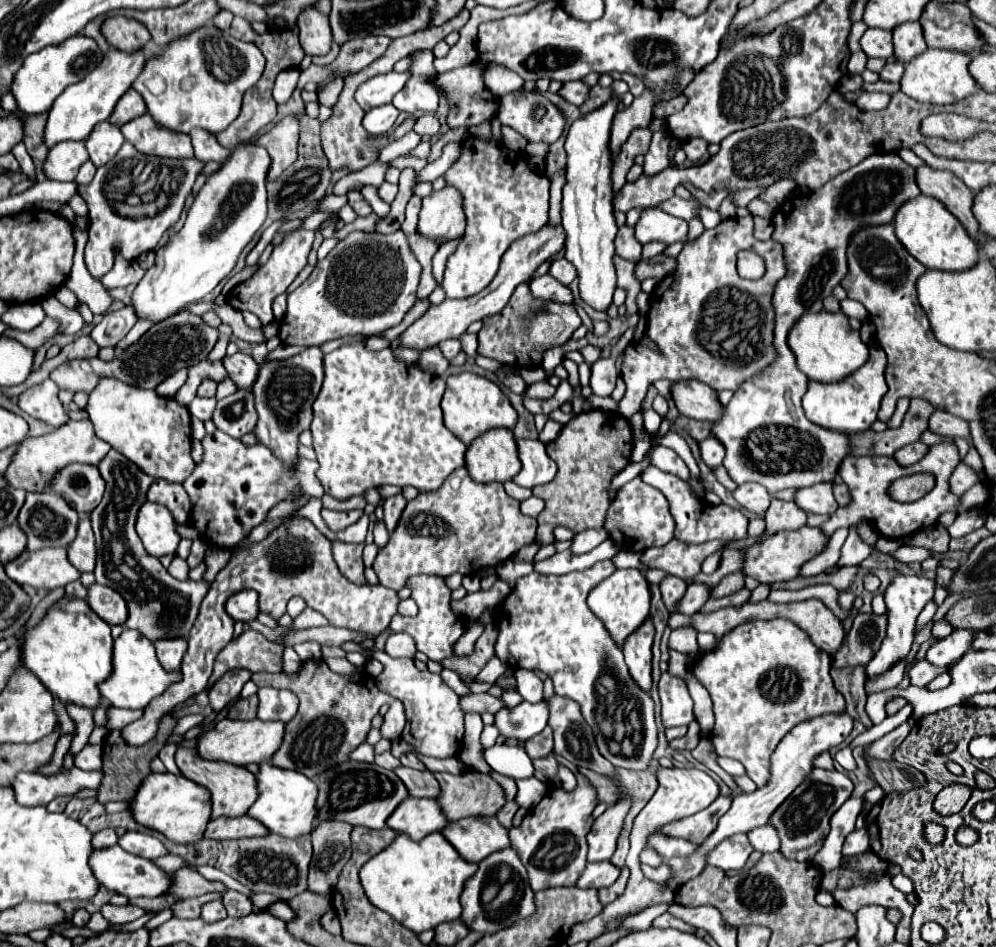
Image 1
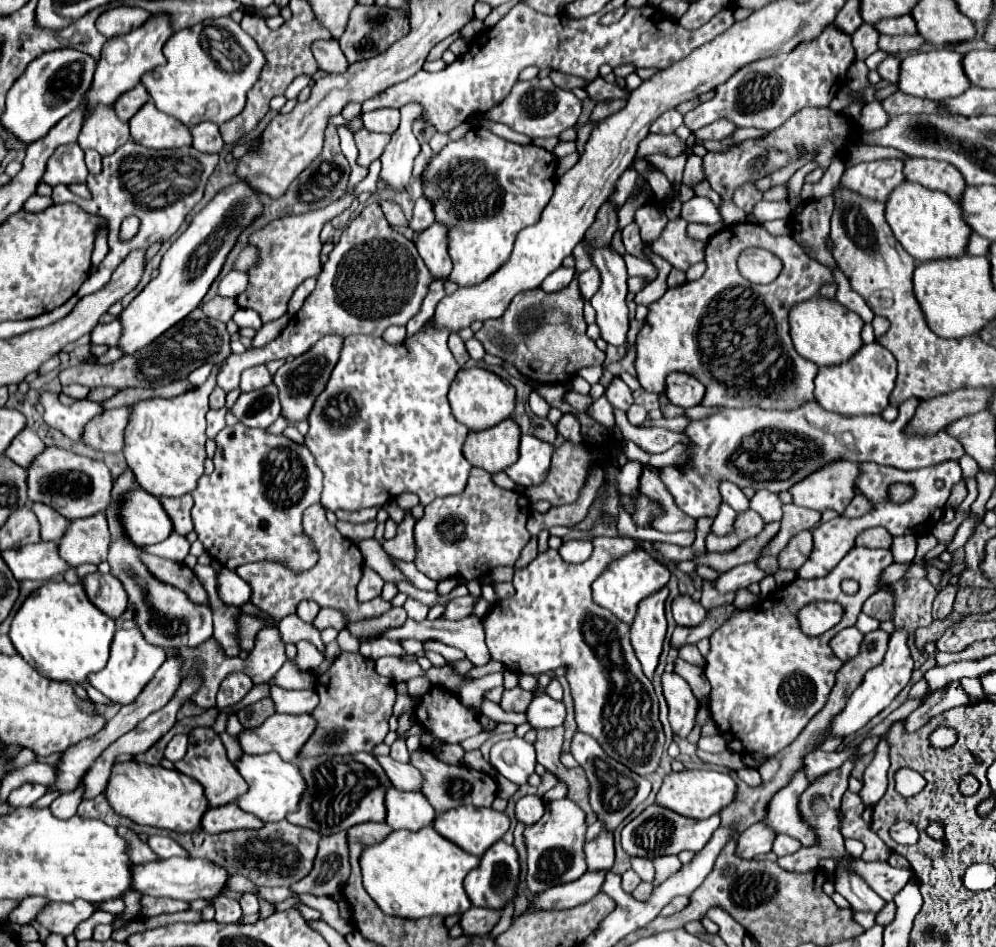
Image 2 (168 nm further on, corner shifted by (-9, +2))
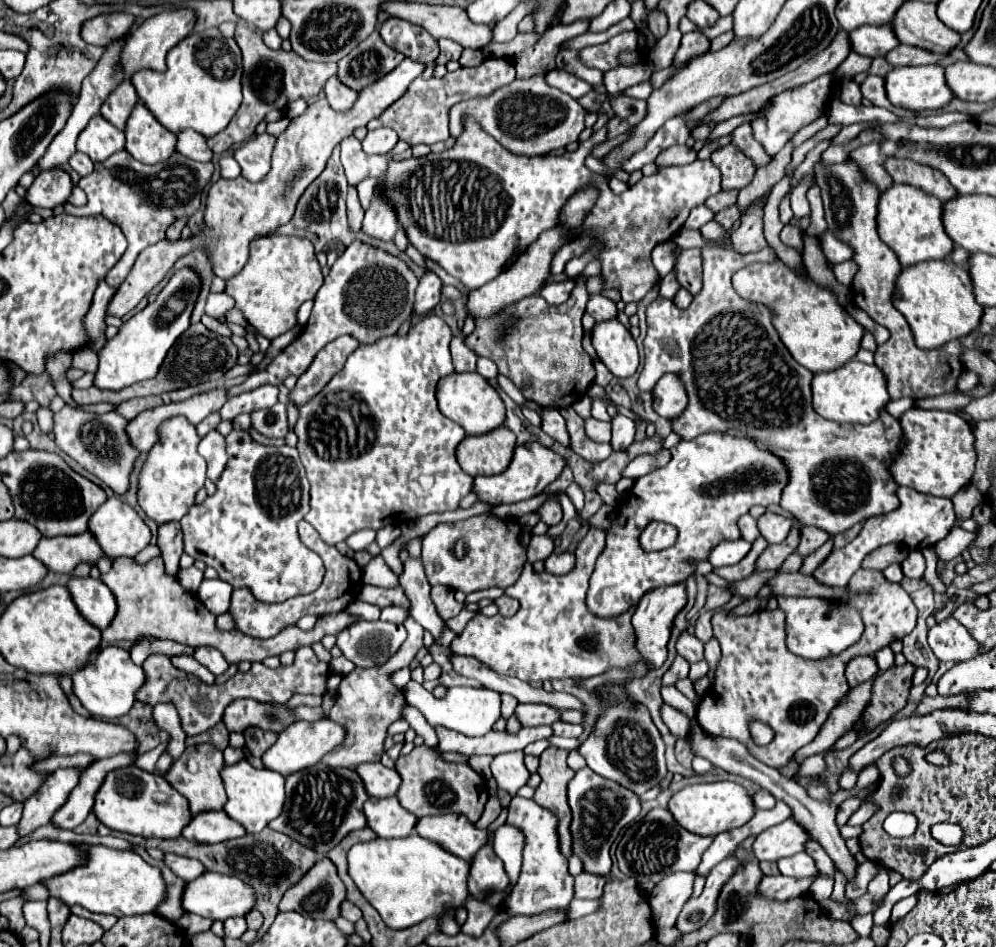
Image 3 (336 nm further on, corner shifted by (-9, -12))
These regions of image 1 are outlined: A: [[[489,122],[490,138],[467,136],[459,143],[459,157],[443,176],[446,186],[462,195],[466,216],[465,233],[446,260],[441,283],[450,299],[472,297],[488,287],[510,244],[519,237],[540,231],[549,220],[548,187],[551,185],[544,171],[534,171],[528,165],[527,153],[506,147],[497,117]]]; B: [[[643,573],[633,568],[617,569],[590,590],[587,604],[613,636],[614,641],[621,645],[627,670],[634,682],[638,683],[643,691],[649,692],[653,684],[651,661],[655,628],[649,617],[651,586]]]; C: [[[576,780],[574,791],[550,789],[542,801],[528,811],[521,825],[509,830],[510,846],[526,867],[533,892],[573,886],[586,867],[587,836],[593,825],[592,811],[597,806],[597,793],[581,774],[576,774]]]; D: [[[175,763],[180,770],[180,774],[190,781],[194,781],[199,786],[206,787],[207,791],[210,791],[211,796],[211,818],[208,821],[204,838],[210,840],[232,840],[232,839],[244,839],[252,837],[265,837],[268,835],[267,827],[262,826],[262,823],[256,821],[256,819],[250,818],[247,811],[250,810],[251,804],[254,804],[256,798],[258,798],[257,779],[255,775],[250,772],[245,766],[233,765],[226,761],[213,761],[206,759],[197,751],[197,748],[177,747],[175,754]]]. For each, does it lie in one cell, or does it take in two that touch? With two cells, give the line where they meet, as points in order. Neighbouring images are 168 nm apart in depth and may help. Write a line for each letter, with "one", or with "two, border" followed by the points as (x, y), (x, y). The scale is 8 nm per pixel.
A: one
B: two, border (648, 617), (622, 641), (621, 646)
C: one
D: two, border (246, 814), (228, 816), (211, 818)

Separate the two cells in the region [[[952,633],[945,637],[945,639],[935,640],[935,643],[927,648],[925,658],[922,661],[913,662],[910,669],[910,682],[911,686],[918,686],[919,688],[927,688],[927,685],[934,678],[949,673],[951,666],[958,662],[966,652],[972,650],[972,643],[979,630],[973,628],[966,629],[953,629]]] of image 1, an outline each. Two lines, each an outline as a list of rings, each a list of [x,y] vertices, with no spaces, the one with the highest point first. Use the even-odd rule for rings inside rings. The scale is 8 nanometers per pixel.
[[[973,628],[966,629],[953,629],[952,633],[945,637],[945,639],[935,640],[935,643],[927,648],[925,659],[930,661],[930,663],[939,666],[953,666],[956,662],[960,660],[966,652],[972,650],[972,643],[976,637],[979,630]]]
[[[922,659],[922,661],[913,662],[910,669],[910,682],[911,686],[918,686],[919,688],[927,688],[927,685],[934,678],[943,675],[944,673],[949,673],[951,666],[939,666],[930,663],[927,659]]]

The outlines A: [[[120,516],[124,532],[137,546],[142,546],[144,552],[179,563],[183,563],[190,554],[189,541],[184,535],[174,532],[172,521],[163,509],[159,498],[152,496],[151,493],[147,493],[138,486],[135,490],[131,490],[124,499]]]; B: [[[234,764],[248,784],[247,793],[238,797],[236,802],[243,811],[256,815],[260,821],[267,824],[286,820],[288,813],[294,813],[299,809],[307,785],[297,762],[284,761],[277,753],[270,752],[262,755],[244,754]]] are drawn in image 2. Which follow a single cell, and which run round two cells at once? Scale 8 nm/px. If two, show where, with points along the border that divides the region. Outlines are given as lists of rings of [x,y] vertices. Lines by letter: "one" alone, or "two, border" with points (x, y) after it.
A: two, border (174, 532), (155, 544), (142, 546)
B: one

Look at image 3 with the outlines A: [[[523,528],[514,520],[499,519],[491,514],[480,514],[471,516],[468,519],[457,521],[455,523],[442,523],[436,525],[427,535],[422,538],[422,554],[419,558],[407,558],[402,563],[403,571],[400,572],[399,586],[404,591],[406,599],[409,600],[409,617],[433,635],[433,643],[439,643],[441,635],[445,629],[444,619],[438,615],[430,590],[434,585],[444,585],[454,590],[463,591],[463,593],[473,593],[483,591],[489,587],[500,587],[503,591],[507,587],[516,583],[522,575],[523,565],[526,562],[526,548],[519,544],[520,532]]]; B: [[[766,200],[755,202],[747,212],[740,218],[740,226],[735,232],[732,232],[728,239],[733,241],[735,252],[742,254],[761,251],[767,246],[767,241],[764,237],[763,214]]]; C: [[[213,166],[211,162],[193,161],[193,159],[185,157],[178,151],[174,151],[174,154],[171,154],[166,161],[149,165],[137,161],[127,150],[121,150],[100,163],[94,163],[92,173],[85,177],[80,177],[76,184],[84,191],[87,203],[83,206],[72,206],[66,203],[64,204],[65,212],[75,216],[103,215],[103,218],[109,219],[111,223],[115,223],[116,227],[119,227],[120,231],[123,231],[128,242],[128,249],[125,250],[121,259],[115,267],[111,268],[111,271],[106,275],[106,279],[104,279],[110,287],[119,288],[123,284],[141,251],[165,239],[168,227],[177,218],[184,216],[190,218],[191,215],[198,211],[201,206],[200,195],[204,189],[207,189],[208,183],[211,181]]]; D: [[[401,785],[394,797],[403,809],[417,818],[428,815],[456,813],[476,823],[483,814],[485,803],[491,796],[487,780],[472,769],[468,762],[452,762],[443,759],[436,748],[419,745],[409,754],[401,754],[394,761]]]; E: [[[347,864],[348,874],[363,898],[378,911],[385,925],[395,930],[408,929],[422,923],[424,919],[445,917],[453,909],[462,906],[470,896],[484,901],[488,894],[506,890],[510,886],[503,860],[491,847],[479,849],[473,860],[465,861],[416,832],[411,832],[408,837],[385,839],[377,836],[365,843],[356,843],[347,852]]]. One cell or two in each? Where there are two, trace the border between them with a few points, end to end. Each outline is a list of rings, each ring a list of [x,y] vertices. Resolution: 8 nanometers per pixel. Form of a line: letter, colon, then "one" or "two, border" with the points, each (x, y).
A: two, border (420, 559), (426, 579), (432, 585)
B: one
C: one
D: one
E: two, border (470, 861), (466, 879), (470, 895)

